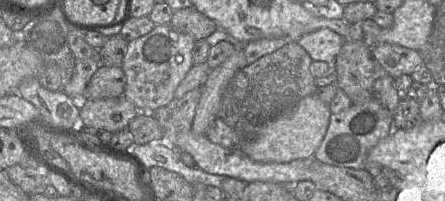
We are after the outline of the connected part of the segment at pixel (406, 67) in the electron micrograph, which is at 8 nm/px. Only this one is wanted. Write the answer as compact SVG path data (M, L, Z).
M381 43L373 46L372 52L385 71L394 79L403 75L412 76L415 71L423 67L427 69L420 52L410 48Z

